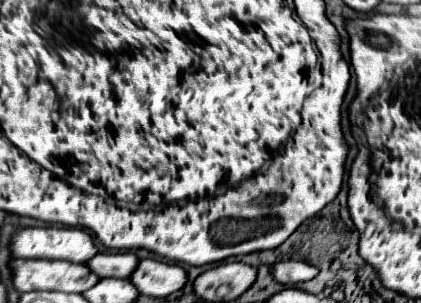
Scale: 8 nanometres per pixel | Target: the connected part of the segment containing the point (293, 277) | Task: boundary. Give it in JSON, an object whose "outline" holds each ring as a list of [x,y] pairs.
{"outline":[[[281,261],[273,267],[273,275],[283,285],[295,285],[315,279],[319,275],[319,269],[305,261]]]}

